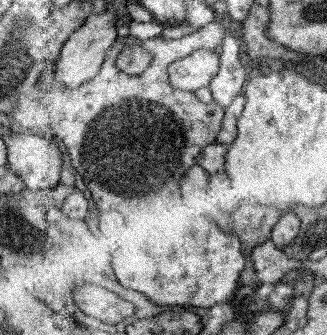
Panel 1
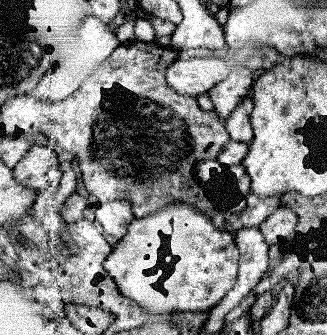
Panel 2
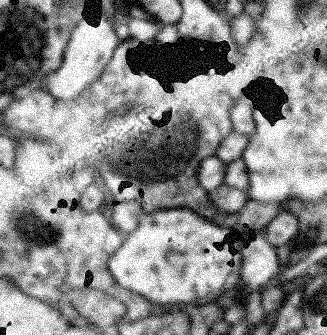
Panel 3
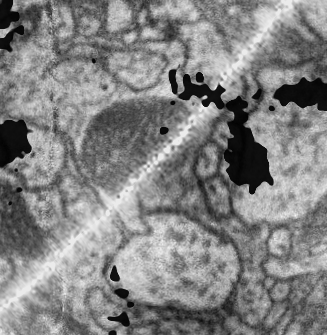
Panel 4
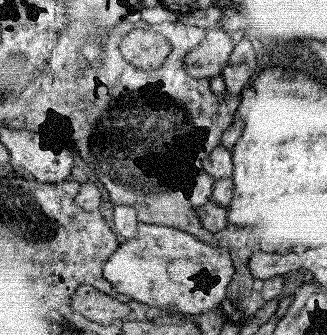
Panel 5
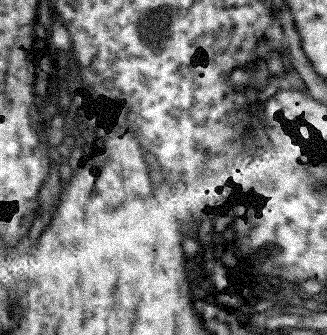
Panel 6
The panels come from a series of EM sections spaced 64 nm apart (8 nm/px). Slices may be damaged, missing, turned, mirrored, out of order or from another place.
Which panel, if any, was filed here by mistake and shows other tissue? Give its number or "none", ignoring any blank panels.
6

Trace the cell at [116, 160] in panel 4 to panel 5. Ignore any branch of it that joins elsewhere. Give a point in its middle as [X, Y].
[144, 138]

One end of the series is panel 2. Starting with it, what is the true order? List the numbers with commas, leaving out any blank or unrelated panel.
2, 3, 1, 5, 4

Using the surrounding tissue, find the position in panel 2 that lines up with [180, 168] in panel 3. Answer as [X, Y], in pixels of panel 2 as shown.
[174, 169]

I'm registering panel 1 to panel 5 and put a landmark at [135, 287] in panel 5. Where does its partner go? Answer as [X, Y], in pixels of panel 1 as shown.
[143, 285]

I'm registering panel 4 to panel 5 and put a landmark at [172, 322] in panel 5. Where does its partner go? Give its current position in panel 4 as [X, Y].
[178, 322]

